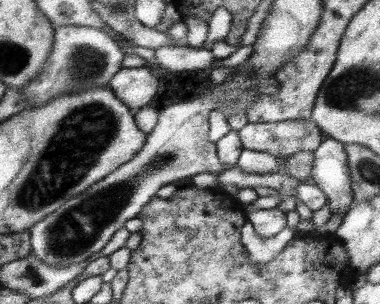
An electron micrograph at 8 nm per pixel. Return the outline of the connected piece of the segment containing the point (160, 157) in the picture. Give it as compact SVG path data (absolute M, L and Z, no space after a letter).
M209 94L167 106L153 132L148 134L148 142L141 153L30 229L32 255L49 266L79 264L103 251L129 220L144 211L161 188L184 178L203 178L207 172L225 171L227 166L218 156L216 143L209 140L210 114L218 108L220 104Z

